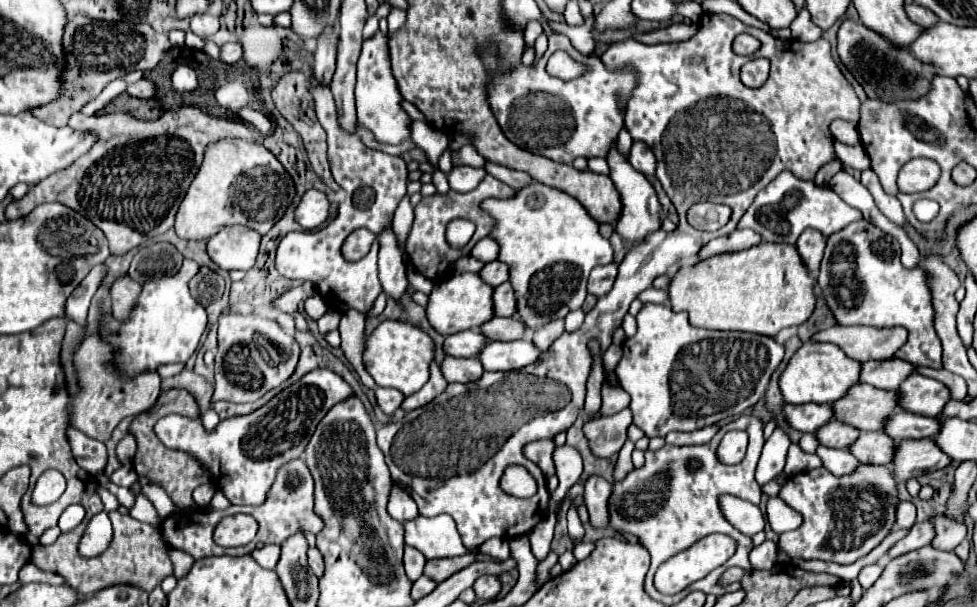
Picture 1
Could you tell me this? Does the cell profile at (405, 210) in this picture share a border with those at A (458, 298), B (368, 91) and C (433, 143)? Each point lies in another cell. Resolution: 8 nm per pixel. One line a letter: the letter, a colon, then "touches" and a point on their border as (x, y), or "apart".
A: apart
B: apart
C: apart

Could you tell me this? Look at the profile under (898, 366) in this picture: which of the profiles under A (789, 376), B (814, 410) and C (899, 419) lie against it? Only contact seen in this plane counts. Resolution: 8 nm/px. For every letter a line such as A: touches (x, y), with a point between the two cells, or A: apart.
A: touches (860, 372)
B: apart
C: apart

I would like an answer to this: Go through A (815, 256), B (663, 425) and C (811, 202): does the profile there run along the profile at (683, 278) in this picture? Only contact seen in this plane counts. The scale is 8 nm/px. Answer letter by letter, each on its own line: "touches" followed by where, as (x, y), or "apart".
A: touches (803, 264)
B: touches (716, 329)
C: touches (779, 242)

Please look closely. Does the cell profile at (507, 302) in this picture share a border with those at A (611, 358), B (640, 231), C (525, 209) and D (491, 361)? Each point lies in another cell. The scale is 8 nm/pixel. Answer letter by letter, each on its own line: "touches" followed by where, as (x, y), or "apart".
A: apart
B: apart
C: touches (513, 297)
D: apart

